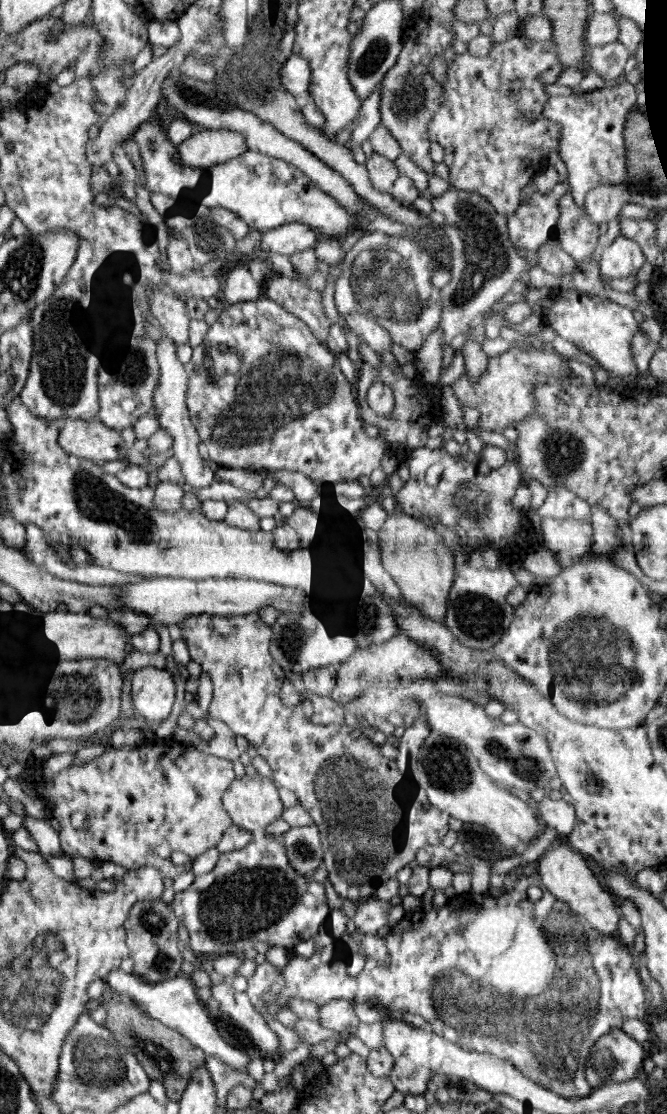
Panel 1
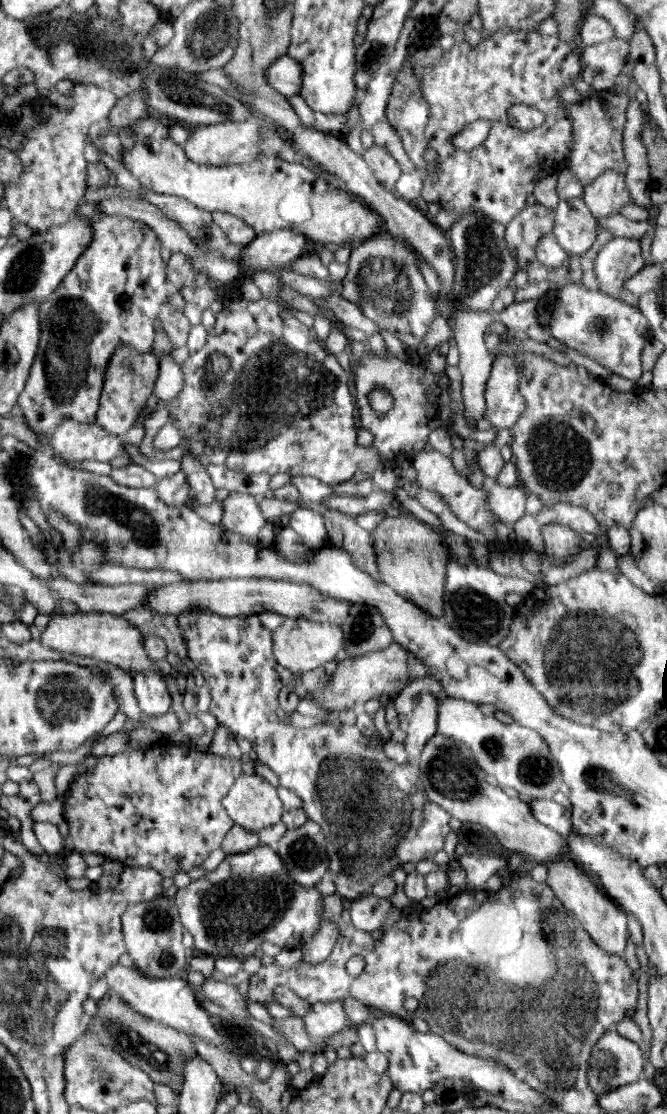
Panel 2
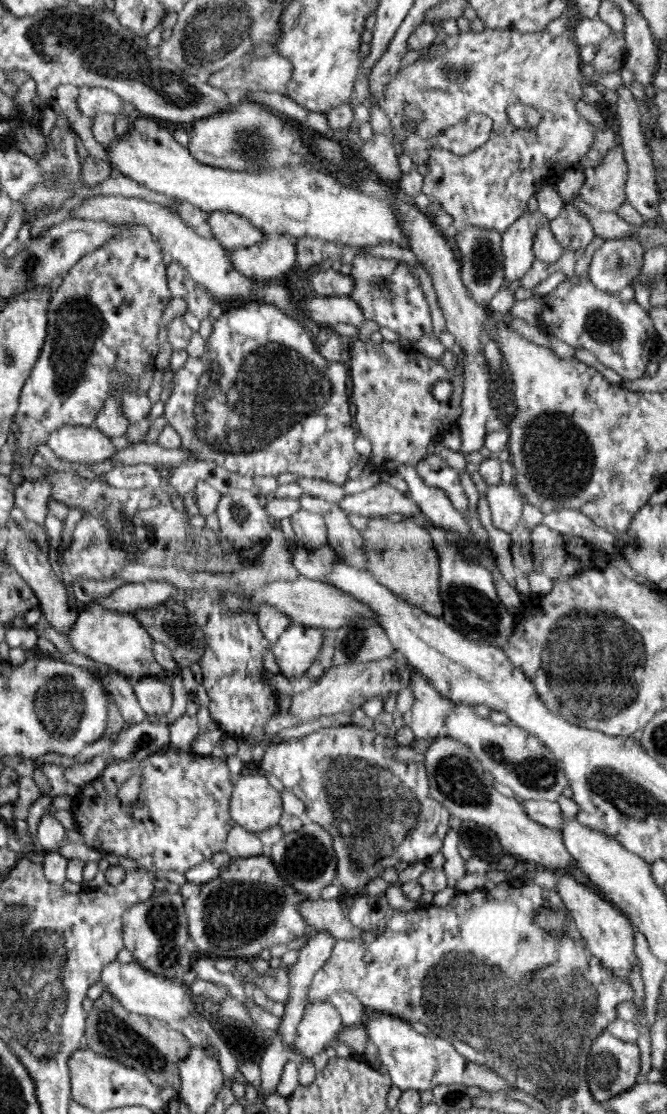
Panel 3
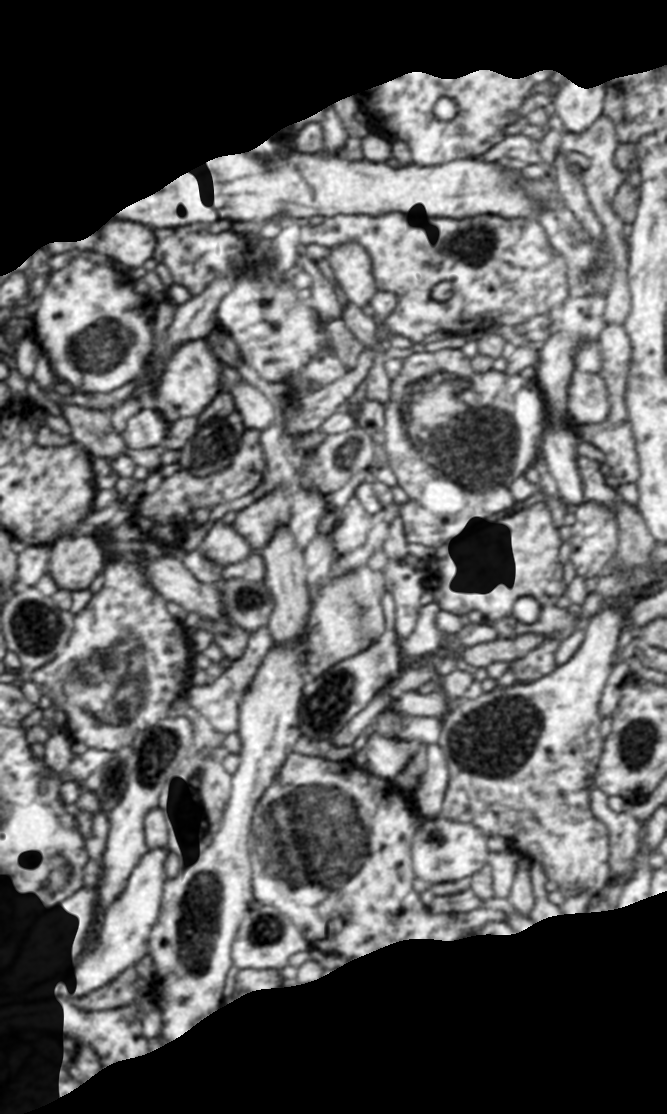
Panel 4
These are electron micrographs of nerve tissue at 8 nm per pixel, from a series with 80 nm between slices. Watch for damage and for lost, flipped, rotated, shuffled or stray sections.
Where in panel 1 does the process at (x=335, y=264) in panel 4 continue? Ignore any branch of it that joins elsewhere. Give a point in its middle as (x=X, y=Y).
(x=89, y=439)

